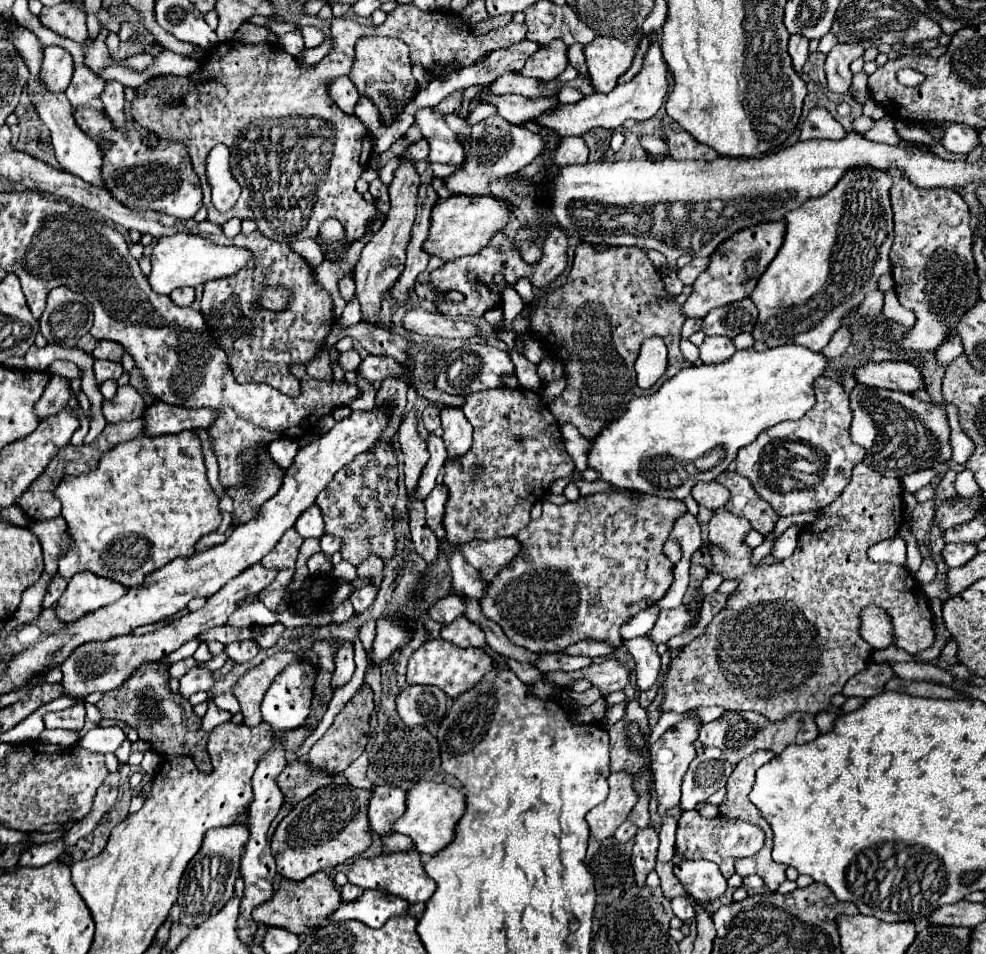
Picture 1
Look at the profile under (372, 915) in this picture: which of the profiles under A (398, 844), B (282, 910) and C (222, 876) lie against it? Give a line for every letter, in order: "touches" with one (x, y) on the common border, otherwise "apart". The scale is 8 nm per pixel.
A: apart
B: touches (333, 911)
C: apart

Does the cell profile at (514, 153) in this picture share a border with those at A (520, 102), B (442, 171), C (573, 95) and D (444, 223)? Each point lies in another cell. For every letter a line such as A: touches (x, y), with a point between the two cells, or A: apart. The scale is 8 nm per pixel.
A: touches (507, 120)
B: touches (451, 174)
C: apart
D: touches (462, 193)

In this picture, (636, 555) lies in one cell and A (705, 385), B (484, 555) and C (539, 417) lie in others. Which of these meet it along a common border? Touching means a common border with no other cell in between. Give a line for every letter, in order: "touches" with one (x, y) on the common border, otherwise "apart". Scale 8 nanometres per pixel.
A: touches (653, 495)
B: touches (511, 560)
C: touches (520, 529)

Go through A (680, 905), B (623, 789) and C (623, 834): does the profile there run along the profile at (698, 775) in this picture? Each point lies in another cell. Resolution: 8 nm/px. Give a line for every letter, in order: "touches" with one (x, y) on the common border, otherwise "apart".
A: apart
B: apart
C: apart

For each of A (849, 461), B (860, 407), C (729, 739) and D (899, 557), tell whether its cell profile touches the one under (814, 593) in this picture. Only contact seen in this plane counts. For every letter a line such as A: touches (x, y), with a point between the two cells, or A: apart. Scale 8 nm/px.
A: touches (843, 488)
B: touches (879, 472)
C: touches (767, 717)
D: touches (882, 561)

